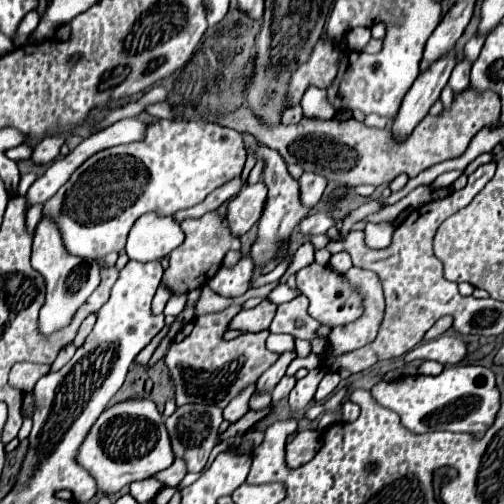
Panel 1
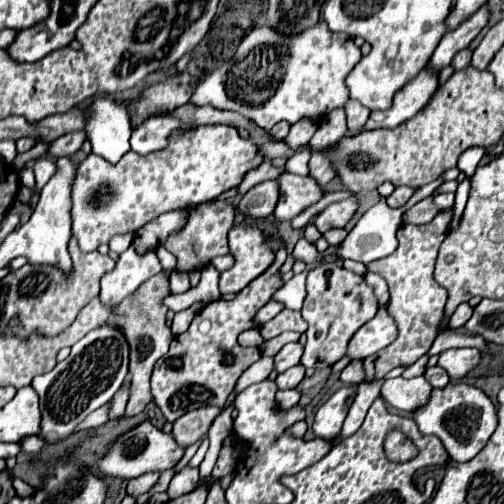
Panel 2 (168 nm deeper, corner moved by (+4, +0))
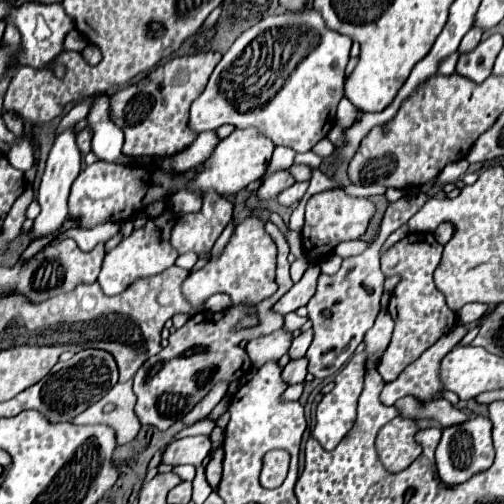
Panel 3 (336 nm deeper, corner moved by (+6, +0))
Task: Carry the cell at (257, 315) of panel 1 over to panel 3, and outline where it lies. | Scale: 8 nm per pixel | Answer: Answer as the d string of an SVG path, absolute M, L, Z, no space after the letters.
M318 265L308 267L304 277L298 283L294 283L294 287L274 305L274 313L286 315L286 313L292 313L298 307L306 305L310 301L310 297L314 295L314 285L316 285L318 275L320 275L320 267Z

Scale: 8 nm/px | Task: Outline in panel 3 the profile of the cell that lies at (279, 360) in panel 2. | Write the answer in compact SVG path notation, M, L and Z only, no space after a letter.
M302 331L302 333L292 341L292 345L290 345L290 351L288 351L290 359L300 359L300 357L304 357L306 351L308 351L308 347L310 347L310 341L312 341L312 331Z

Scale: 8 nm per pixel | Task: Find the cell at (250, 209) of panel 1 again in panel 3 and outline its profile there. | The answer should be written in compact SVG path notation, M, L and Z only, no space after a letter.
M278 171L278 173L270 175L270 177L258 187L256 195L258 195L260 201L268 201L268 199L278 197L278 195L280 195L284 189L288 189L292 183L294 183L294 179L290 177L288 171Z

